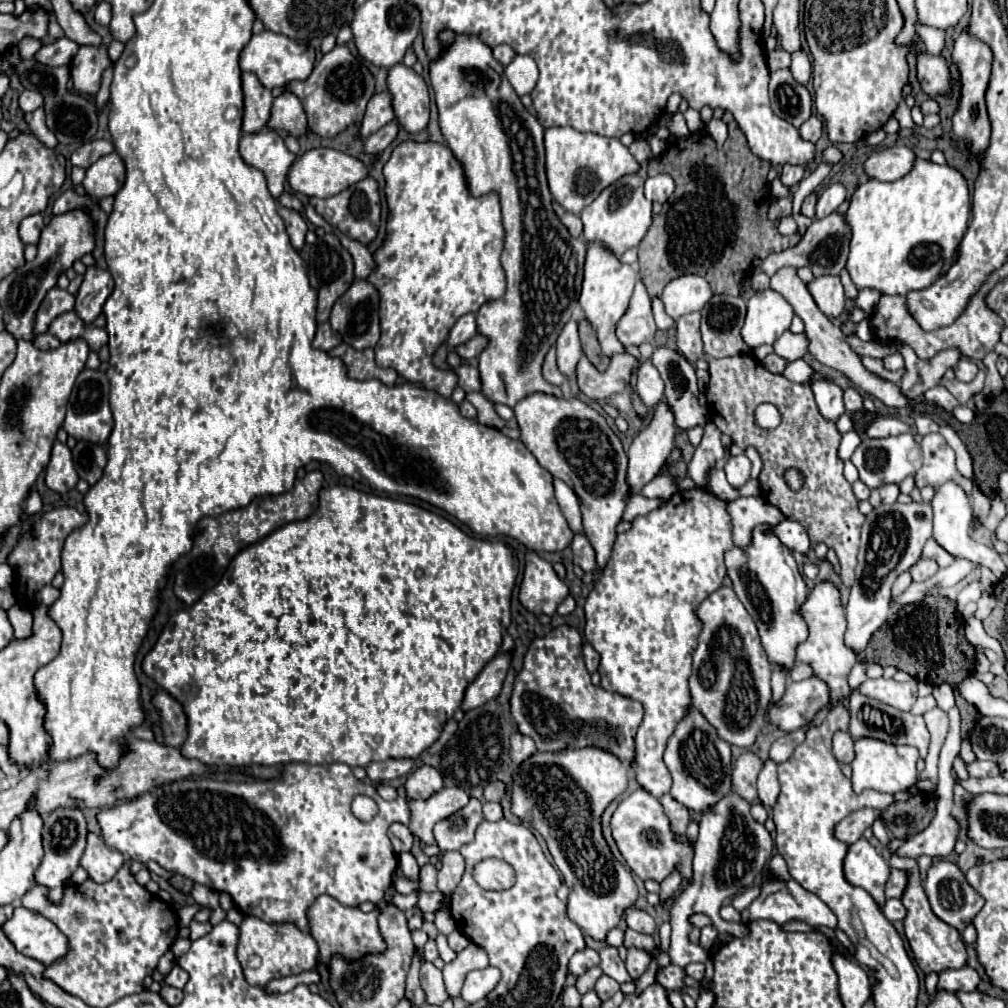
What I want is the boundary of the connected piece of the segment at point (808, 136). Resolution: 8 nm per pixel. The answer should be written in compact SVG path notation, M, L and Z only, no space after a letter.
M810 116L802 126L800 126L800 136L808 142L818 142L822 134L822 122L816 116Z

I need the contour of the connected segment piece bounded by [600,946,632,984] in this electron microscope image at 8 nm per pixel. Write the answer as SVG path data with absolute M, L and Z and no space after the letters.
M604 946L604 950L600 950L600 968L604 970L606 976L614 978L618 984L624 984L624 982L632 982L630 974L626 972L626 966L624 962L620 960L618 956L618 950L614 946Z

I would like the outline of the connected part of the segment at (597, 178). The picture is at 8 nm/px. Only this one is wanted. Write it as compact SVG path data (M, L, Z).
M552 126L544 130L546 174L552 200L572 214L580 214L606 186L626 174L636 174L640 164L618 138L606 138L590 132L578 132L570 126Z

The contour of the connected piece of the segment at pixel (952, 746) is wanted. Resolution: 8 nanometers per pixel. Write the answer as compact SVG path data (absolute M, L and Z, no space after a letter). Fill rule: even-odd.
M954 706L950 712L950 730L944 742L944 748L940 752L940 768L938 768L938 790L936 790L936 800L938 800L938 808L936 808L936 816L932 818L932 822L918 834L910 836L904 844L898 846L896 854L898 856L908 856L908 858L918 858L922 854L928 854L932 858L946 858L956 844L956 836L958 836L958 822L952 818L950 808L952 808L952 794L950 788L954 788L954 776L952 776L952 760L958 756L960 752L960 742L962 742L962 734L960 734L960 714L958 708Z

